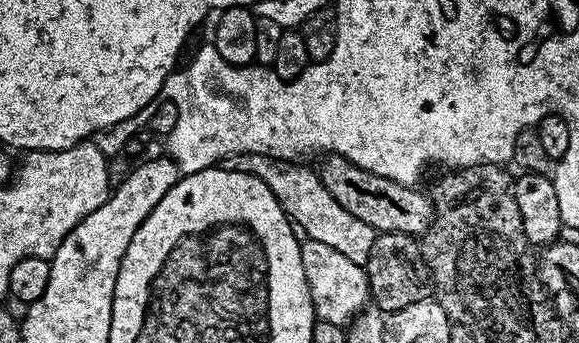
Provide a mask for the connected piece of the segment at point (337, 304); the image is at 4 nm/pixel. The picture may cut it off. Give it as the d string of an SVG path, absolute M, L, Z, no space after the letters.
M306 239L301 242L301 246L304 275L310 288L315 318L343 327L349 326L350 322L367 308L371 300L370 283L366 278L365 268L352 263L346 255L340 254L325 243Z

